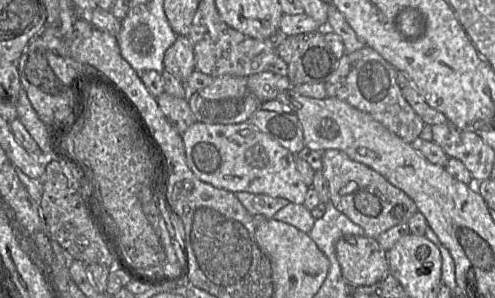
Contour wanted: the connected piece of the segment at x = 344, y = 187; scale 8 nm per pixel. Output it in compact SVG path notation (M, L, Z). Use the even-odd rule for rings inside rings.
M328 149L322 152L321 171L328 182L330 202L353 223L359 225L367 237L377 239L391 227L408 223L419 211L404 191L393 186L375 170L351 160L342 151Z

